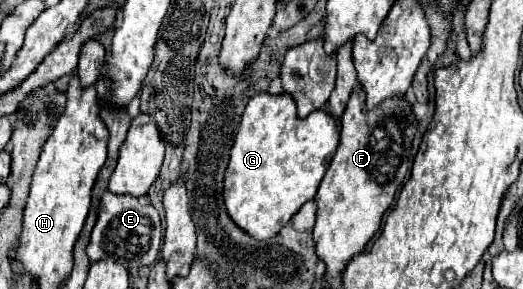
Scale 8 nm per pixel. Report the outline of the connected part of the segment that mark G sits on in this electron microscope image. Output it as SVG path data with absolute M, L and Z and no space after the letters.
M254 95L242 115L226 169L224 199L234 223L256 239L274 237L306 201L316 197L338 141L340 121L324 109L300 119L292 95Z

